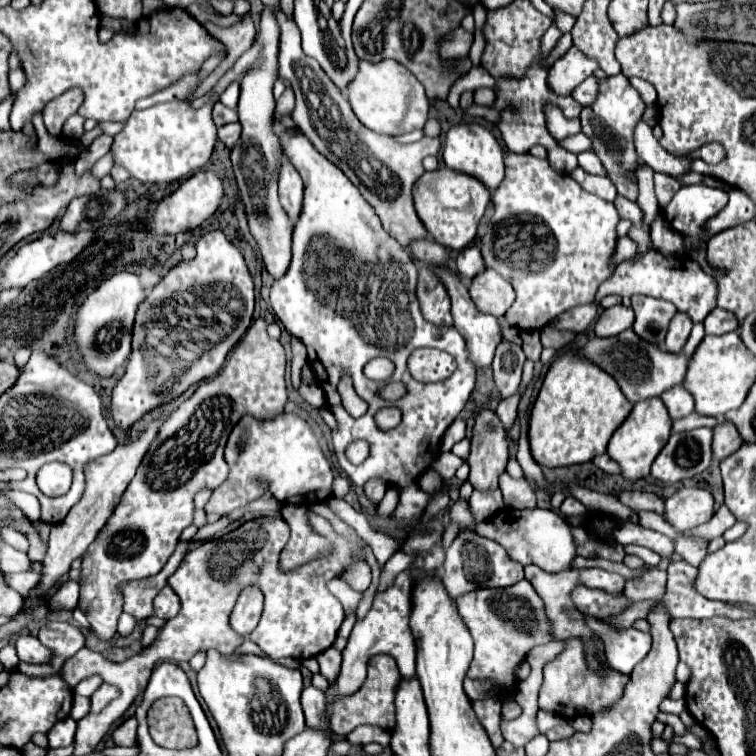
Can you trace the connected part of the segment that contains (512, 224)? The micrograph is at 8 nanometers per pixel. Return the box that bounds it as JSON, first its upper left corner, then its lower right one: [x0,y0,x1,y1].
[482,154,618,330]

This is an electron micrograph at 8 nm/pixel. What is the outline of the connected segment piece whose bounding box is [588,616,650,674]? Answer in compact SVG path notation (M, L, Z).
M588 616L588 626L606 642L606 654L610 654L610 666L622 674L630 674L634 666L650 650L650 634L628 628L628 630L610 630L598 618Z

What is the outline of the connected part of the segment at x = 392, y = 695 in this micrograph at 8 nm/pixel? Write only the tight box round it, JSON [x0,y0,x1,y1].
[332,654,400,734]

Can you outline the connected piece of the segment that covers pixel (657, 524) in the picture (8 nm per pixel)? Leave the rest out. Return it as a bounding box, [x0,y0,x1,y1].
[638,512,678,538]

